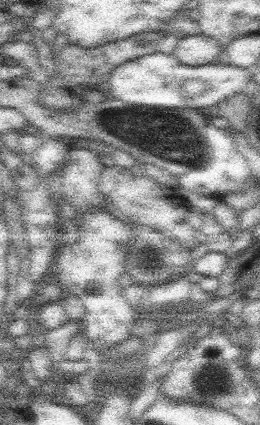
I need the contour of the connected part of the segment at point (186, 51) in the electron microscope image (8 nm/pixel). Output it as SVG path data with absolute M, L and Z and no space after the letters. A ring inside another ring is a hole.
M203 33L197 36L183 35L173 54L185 66L216 64L222 52L218 43L215 38Z

